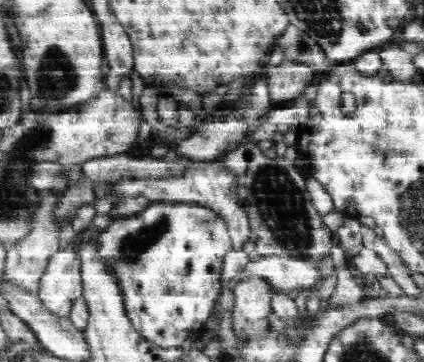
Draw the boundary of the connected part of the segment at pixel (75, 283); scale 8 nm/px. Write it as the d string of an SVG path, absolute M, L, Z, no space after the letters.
M73 248L58 250L51 256L41 277L38 295L47 311L65 318L73 301L82 296L81 258Z

